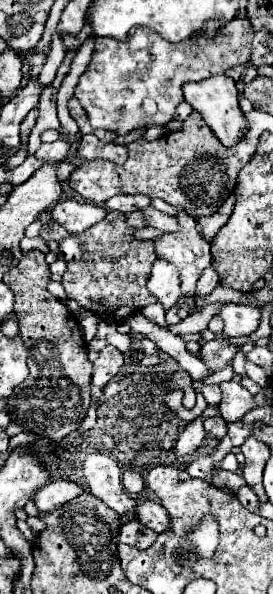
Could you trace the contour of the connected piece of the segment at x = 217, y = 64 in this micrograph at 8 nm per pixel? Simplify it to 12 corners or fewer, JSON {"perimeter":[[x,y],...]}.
{"perimeter":[[235,18],[207,42],[97,38],[75,86],[93,128],[167,124],[181,86],[249,62]]}

